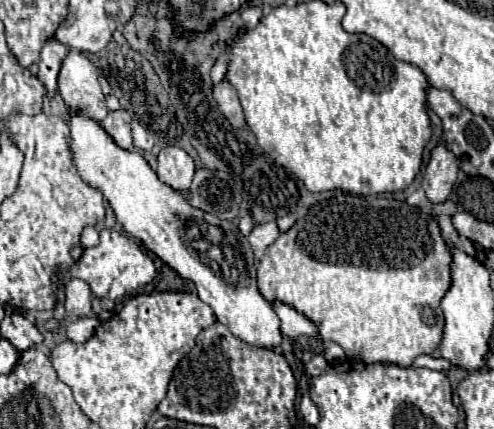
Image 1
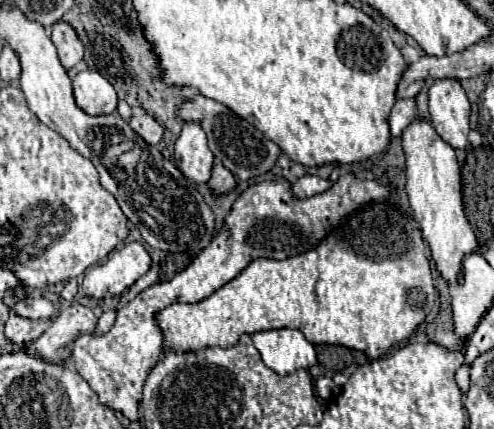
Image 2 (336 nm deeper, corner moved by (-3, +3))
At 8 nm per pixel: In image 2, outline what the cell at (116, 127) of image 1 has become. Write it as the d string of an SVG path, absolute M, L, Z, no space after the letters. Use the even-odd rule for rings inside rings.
M135 112L129 120L129 126L149 144L159 144L163 138L163 126L145 112Z

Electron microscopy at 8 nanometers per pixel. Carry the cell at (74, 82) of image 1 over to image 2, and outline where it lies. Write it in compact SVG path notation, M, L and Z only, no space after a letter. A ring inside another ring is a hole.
M81 70L73 78L73 96L75 104L91 116L113 114L117 108L115 88L95 70Z

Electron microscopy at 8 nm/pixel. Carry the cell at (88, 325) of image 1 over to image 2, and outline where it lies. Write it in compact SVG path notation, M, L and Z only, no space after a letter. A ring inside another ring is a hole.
M25 296L13 306L13 312L23 318L51 318L55 314L55 306L43 296Z

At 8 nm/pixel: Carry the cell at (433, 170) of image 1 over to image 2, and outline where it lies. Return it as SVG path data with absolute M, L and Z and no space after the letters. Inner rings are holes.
M437 78L429 88L429 114L437 134L453 148L467 148L469 100L457 78Z

